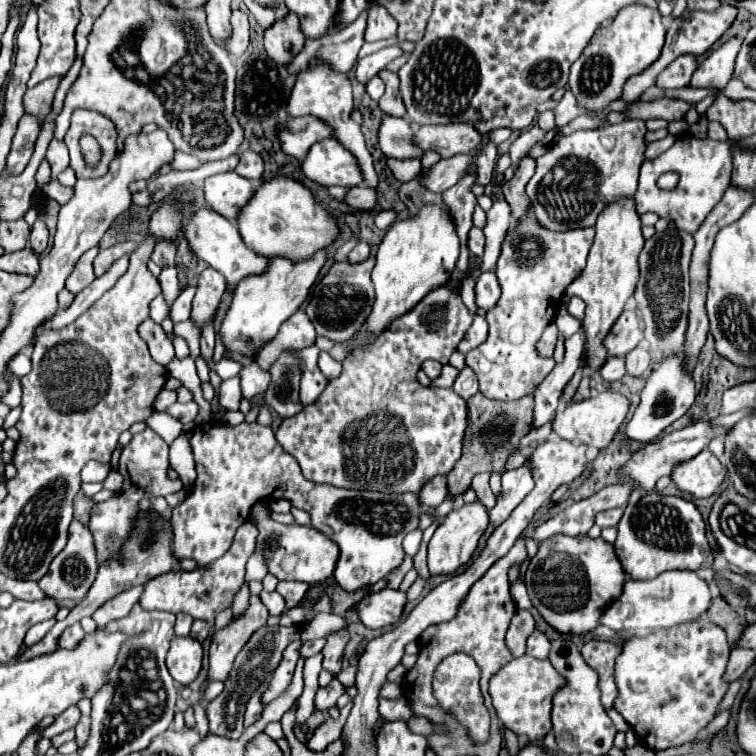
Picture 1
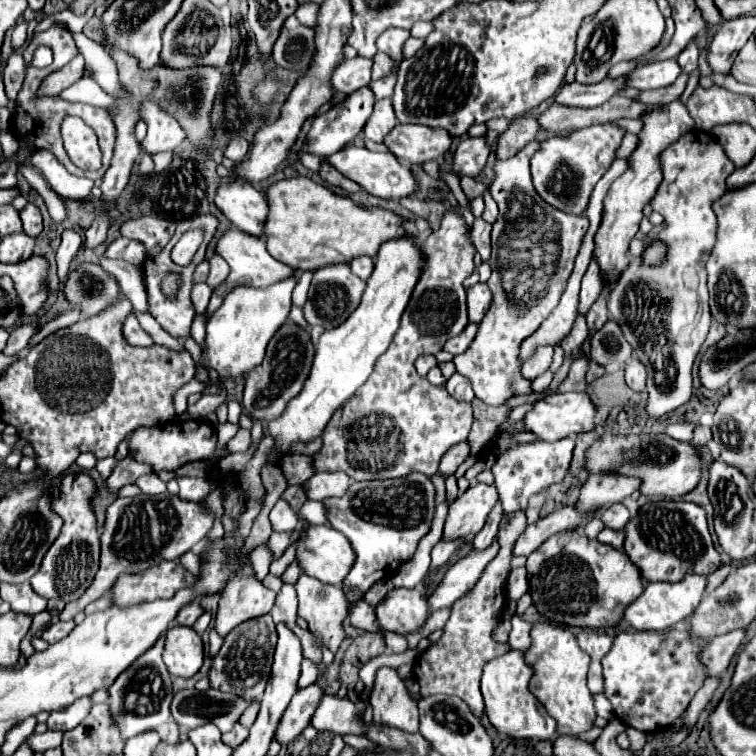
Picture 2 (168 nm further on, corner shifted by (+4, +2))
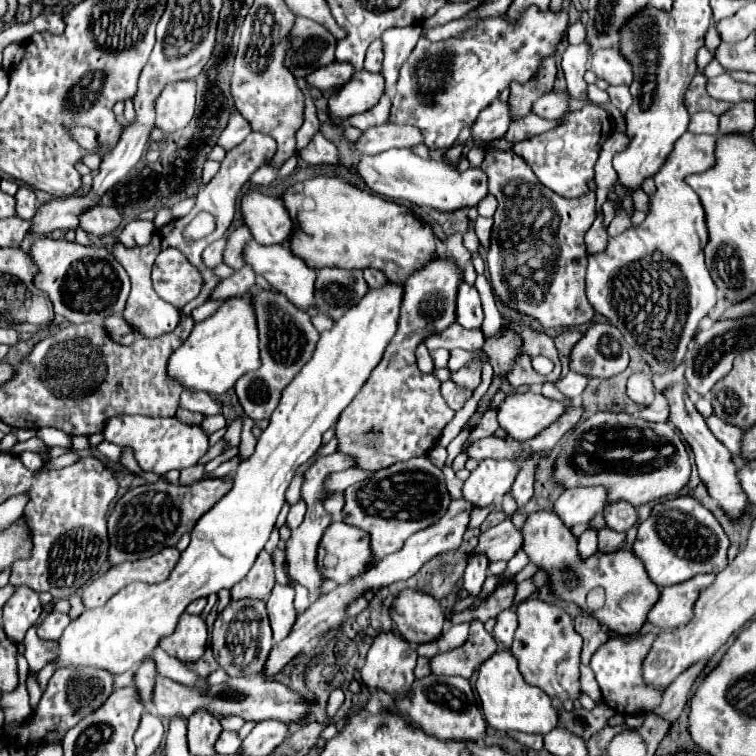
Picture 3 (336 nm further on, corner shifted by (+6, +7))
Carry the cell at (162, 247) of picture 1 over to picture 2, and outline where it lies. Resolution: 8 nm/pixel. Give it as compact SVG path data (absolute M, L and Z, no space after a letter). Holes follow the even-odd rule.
M140 217L122 225L122 235L140 241L148 255L160 253L174 235L174 223L160 217Z

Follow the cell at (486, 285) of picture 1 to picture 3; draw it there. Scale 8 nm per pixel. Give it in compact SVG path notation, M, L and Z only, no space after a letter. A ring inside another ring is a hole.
M462 282L456 294L456 322L472 330L472 328L480 328L482 320L484 320L484 312L482 312L478 290Z

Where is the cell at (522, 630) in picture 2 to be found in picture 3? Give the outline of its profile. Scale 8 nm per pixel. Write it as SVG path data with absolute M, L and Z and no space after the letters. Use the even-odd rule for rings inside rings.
M510 608L510 610L502 610L498 616L496 616L496 626L494 626L494 638L504 646L504 648L510 648L512 646L512 638L514 638L514 632L516 632L516 612Z

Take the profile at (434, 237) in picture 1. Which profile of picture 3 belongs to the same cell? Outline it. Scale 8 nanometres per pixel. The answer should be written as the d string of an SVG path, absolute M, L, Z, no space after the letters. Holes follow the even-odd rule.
M386 282L384 288L370 288L364 300L336 320L332 330L320 334L312 358L284 388L282 400L270 416L268 428L258 438L252 456L240 464L232 490L196 522L190 532L190 546L180 554L170 576L158 584L128 584L104 606L84 610L58 640L58 668L94 666L112 674L132 670L152 652L162 636L174 632L178 618L190 602L220 592L222 588L232 588L248 574L258 552L270 538L286 500L286 488L298 466L316 454L322 444L322 434L338 422L342 410L360 392L368 374L380 362L396 332L400 302L402 286L396 282Z

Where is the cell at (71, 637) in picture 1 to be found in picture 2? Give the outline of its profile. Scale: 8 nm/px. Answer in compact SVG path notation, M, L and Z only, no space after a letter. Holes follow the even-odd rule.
M56 621L56 623L48 625L48 627L40 633L40 637L42 637L44 641L48 641L48 643L56 643L56 641L60 641L62 637L66 637L74 627L76 627L74 621Z

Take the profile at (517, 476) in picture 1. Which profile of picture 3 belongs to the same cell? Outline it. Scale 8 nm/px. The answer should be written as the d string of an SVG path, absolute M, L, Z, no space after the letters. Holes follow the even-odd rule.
M482 554L468 560L466 572L464 572L464 590L468 592L468 596L476 598L482 592L482 586L486 580L486 570L488 570L488 560Z

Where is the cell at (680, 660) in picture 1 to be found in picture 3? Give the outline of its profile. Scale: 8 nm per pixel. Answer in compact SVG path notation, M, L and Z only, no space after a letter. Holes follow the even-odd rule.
M636 634L636 636L612 636L608 642L604 642L592 656L590 668L594 670L596 682L600 686L604 702L618 714L624 716L636 716L636 714L648 714L654 710L654 706L660 704L660 698L664 690L654 690L652 686L644 684L642 680L642 658L648 654L654 642L654 634Z

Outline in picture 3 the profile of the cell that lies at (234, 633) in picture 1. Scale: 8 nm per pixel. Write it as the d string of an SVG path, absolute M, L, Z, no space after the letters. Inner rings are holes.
M262 550L252 566L252 570L232 586L232 600L240 598L266 598L274 586L274 566L266 550Z

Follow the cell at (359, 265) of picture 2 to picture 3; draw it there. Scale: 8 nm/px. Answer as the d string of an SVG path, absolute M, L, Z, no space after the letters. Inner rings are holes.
M364 270L364 278L370 288L382 288L386 284L384 274L380 274L378 270Z

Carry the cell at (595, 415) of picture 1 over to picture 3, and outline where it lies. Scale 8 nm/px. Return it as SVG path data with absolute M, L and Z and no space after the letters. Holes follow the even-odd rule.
M534 392L510 394L498 406L496 418L500 428L504 428L510 438L524 442L550 426L552 420L560 416L564 406L568 406L568 402L568 398L556 402Z

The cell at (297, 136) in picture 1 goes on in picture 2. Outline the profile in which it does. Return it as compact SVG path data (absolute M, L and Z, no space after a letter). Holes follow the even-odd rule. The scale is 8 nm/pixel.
M362 87L362 91L354 91L344 103L328 109L326 113L320 113L314 117L310 131L306 133L306 139L302 143L302 147L298 149L298 157L302 153L312 153L318 157L328 157L334 151L340 151L342 147L346 147L364 127L364 123L368 121L370 113L374 107L374 95L370 95L368 87Z

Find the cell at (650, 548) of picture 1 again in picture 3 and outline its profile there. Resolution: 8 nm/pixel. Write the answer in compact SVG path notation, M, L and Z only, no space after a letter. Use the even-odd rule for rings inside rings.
M678 496L654 504L652 514L638 526L634 554L646 566L648 576L656 586L666 588L680 584L698 574L718 574L728 564L728 536L714 514L690 496Z

